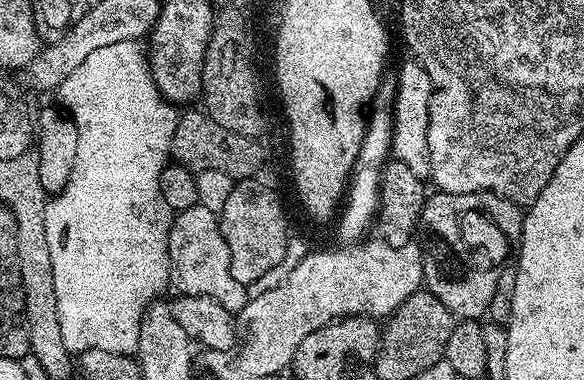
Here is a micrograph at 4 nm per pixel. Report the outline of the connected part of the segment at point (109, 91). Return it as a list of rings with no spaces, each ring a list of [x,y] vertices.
[[[137,42],[104,45],[104,49],[95,49],[85,61],[73,71],[56,89],[57,102],[64,108],[65,114],[73,119],[78,132],[76,133],[76,157],[72,165],[70,180],[64,190],[57,192],[47,202],[44,213],[44,231],[48,244],[48,255],[51,258],[53,289],[56,290],[56,313],[60,320],[60,337],[71,353],[81,354],[88,349],[107,350],[121,355],[135,354],[138,350],[140,321],[150,304],[169,286],[169,229],[172,212],[168,207],[160,189],[160,177],[167,166],[170,155],[170,138],[180,118],[180,111],[173,103],[169,103],[158,91],[150,72],[149,62],[144,58]]]

